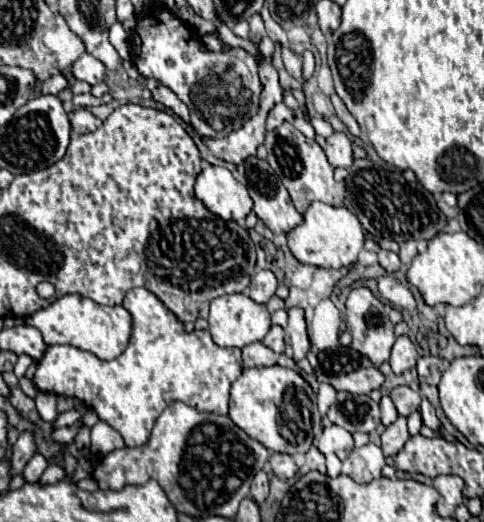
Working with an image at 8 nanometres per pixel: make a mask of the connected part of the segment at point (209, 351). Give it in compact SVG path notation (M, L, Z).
M132 289L124 297L124 309L132 315L132 335L124 353L112 361L100 361L94 353L80 351L72 345L52 345L46 349L34 373L34 385L44 393L76 397L84 405L92 407L100 421L118 429L126 447L142 447L150 439L150 431L158 415L172 403L182 401L196 411L228 415L230 385L242 373L242 357L238 349L220 349L208 331L186 333L184 325L158 301L148 289Z

